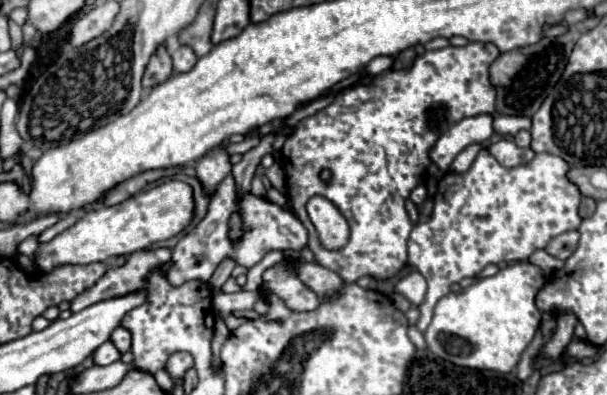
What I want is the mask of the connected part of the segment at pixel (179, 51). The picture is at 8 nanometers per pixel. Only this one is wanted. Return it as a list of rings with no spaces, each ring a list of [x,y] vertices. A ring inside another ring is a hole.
[[[179,45],[179,47],[173,51],[171,57],[173,57],[173,69],[175,69],[177,73],[189,71],[189,69],[195,65],[195,61],[197,61],[195,51],[193,51],[193,49],[187,49],[187,45]]]

